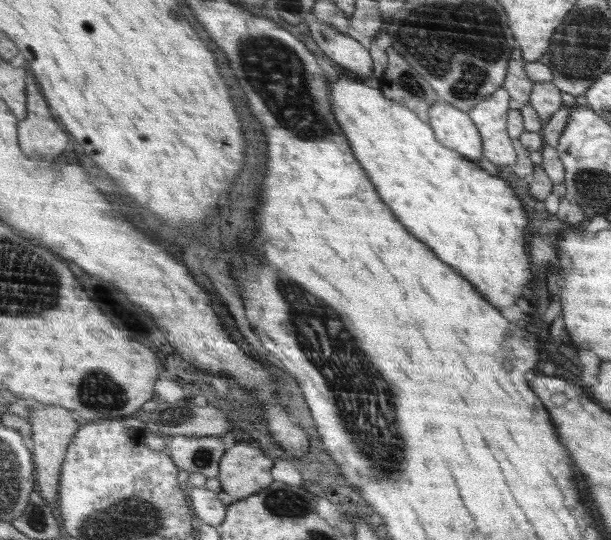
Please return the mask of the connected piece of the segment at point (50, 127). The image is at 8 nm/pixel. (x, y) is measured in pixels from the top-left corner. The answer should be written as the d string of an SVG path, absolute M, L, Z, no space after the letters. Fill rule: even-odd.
M30 83L28 119L20 122L19 133L22 151L28 157L46 157L56 162L62 151L68 151L70 137L56 121L48 100L38 83Z

